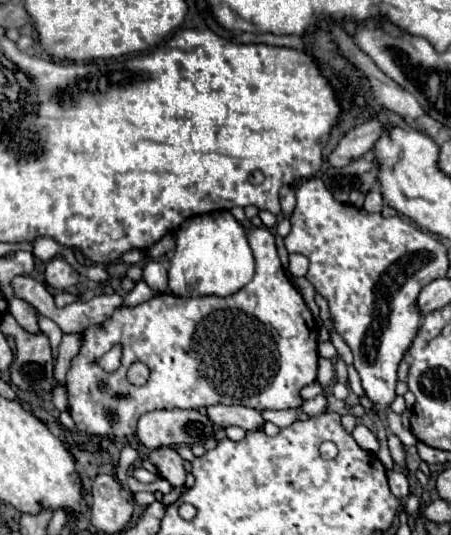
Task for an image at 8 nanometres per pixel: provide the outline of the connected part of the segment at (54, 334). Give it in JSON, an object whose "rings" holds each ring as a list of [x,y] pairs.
{"rings":[[[39,316],[39,326],[41,326],[41,332],[49,338],[53,358],[57,358],[57,346],[59,346],[59,342],[61,342],[63,332],[59,330],[59,326],[57,326],[51,318],[43,318],[43,316]]]}

